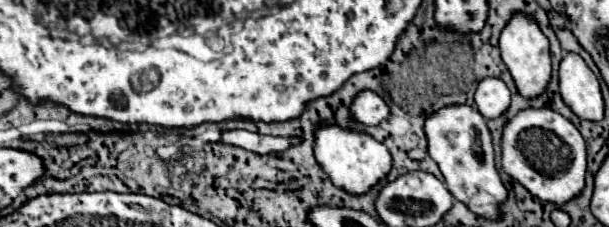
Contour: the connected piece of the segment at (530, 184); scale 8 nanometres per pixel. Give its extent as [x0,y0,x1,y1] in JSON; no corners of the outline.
[501,109,585,205]

